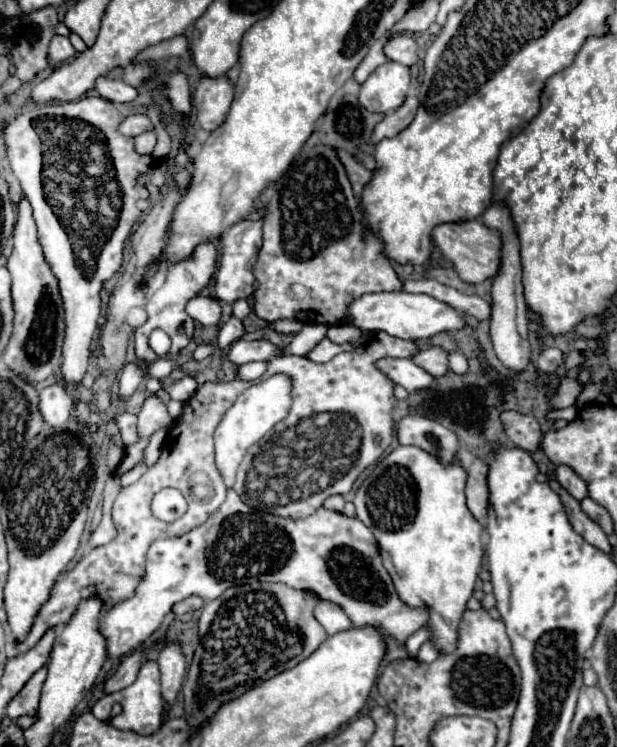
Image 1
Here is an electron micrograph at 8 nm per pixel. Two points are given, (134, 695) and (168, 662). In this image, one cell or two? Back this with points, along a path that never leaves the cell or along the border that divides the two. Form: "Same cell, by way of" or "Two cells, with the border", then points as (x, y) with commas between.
Two cells, with the border (157, 662), (161, 673), (161, 696), (164, 698), (165, 701), (166, 712)

